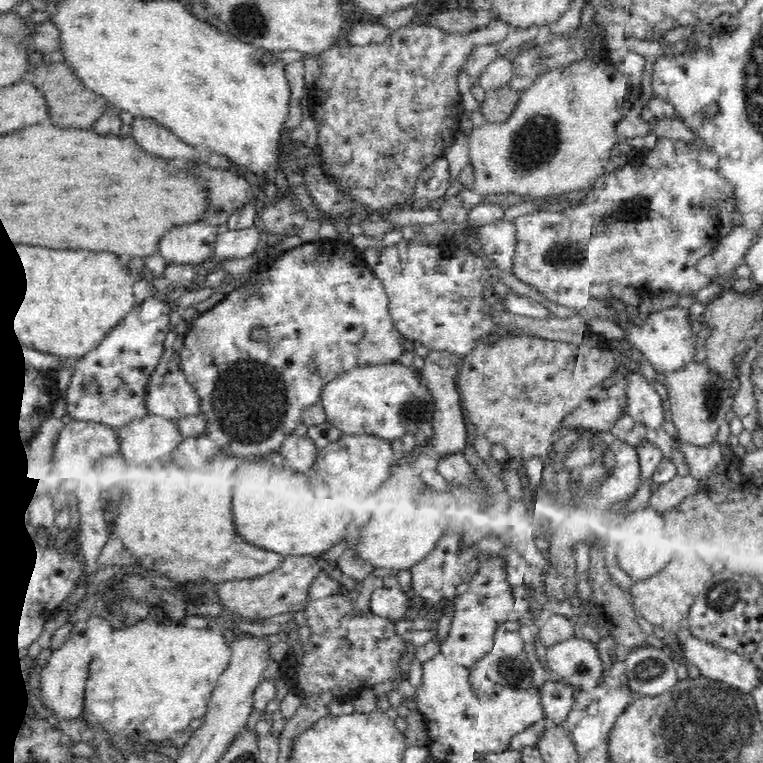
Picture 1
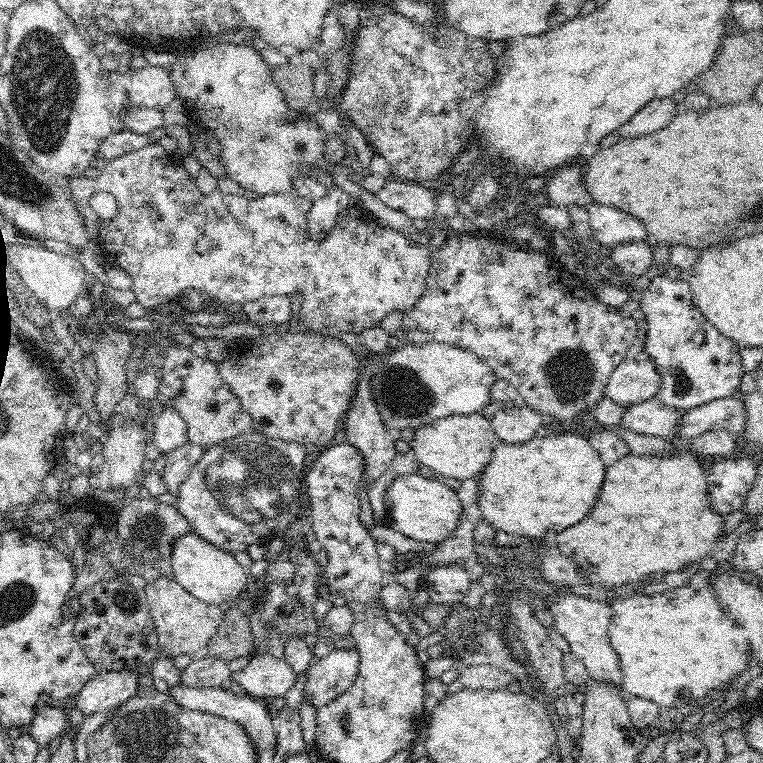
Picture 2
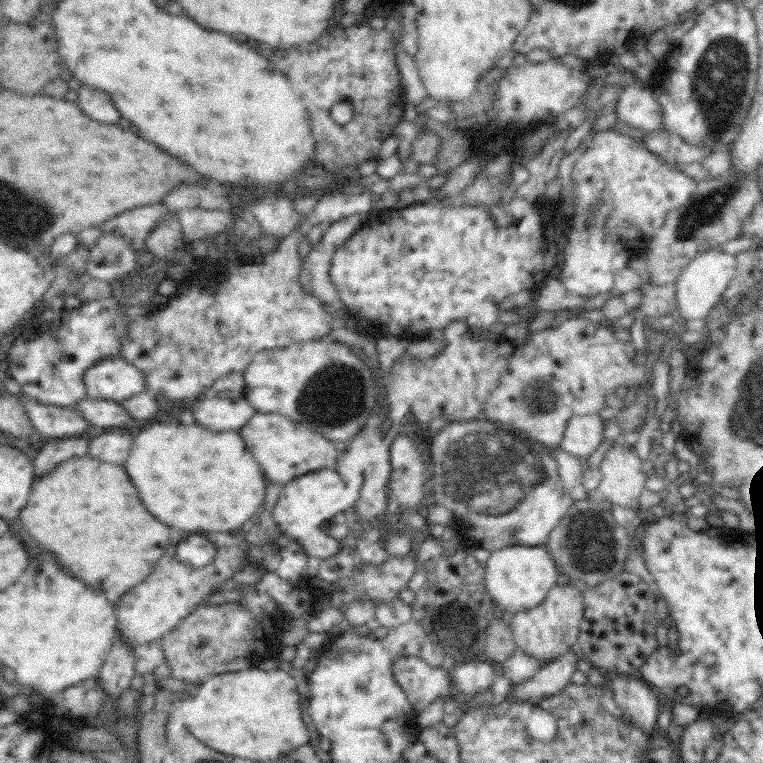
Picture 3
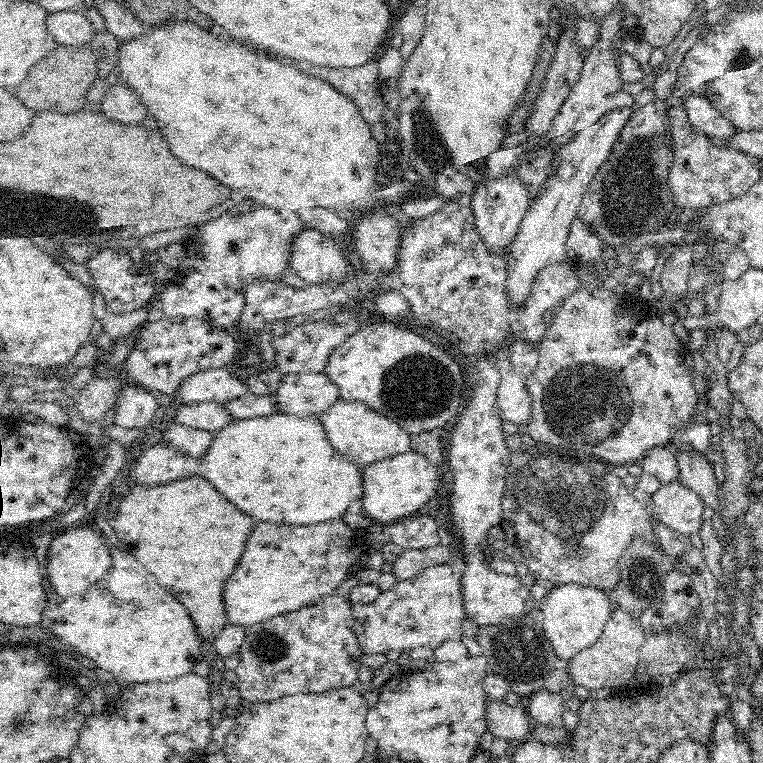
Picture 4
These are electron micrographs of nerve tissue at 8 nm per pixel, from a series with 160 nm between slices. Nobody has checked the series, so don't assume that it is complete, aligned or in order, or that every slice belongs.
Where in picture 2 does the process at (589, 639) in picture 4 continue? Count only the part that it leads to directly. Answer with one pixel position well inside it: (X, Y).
(211, 576)

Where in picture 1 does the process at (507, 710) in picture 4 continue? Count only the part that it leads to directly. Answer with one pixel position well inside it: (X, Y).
(501, 656)

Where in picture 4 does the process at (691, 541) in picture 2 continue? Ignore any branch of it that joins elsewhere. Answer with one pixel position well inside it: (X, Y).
(193, 538)

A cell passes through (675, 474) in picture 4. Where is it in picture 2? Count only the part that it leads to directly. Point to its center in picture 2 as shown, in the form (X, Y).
(169, 432)

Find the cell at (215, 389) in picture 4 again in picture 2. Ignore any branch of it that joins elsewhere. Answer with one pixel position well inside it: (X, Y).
(635, 380)

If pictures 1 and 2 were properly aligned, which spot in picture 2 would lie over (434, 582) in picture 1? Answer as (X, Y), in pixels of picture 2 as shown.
(411, 563)

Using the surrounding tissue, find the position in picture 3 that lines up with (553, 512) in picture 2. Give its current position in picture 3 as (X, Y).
(167, 507)

